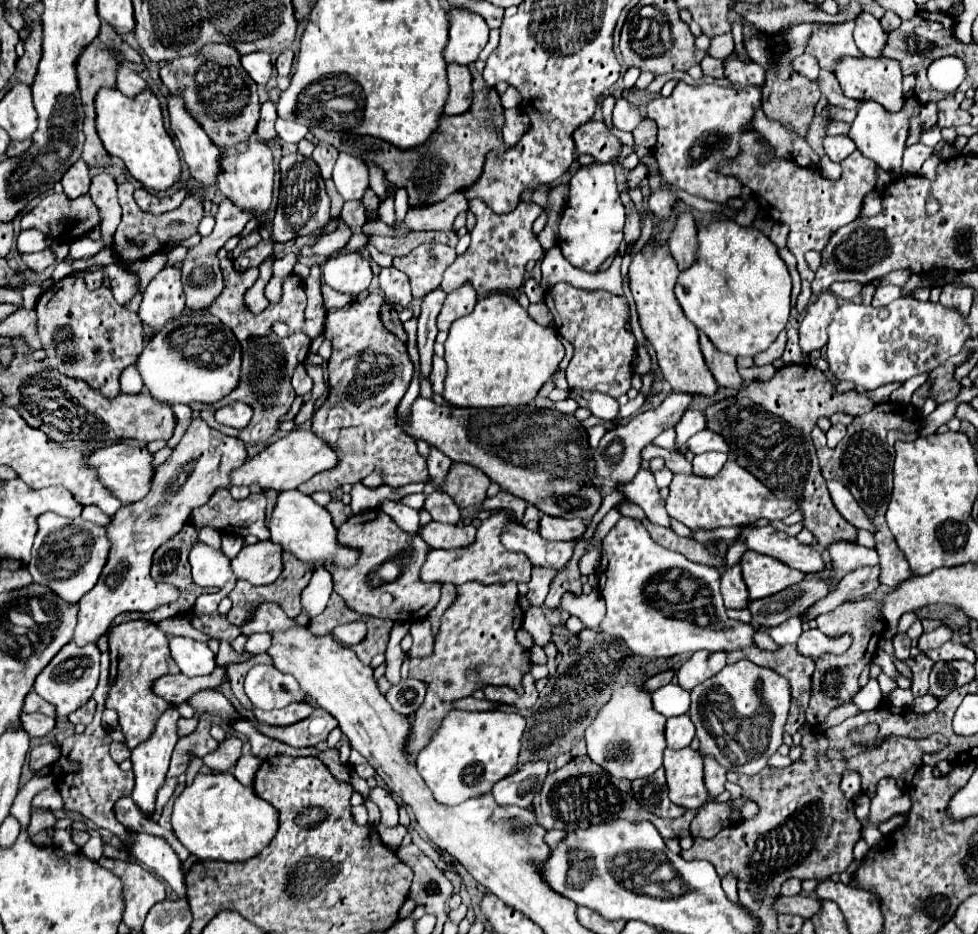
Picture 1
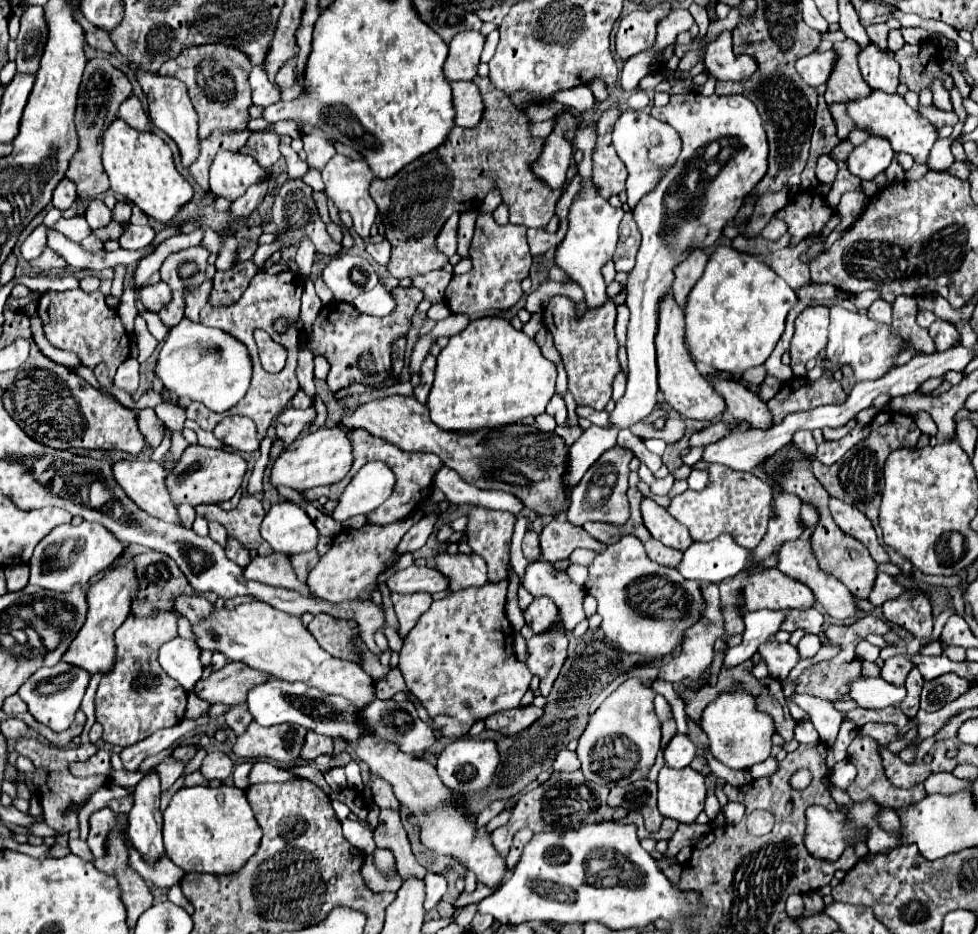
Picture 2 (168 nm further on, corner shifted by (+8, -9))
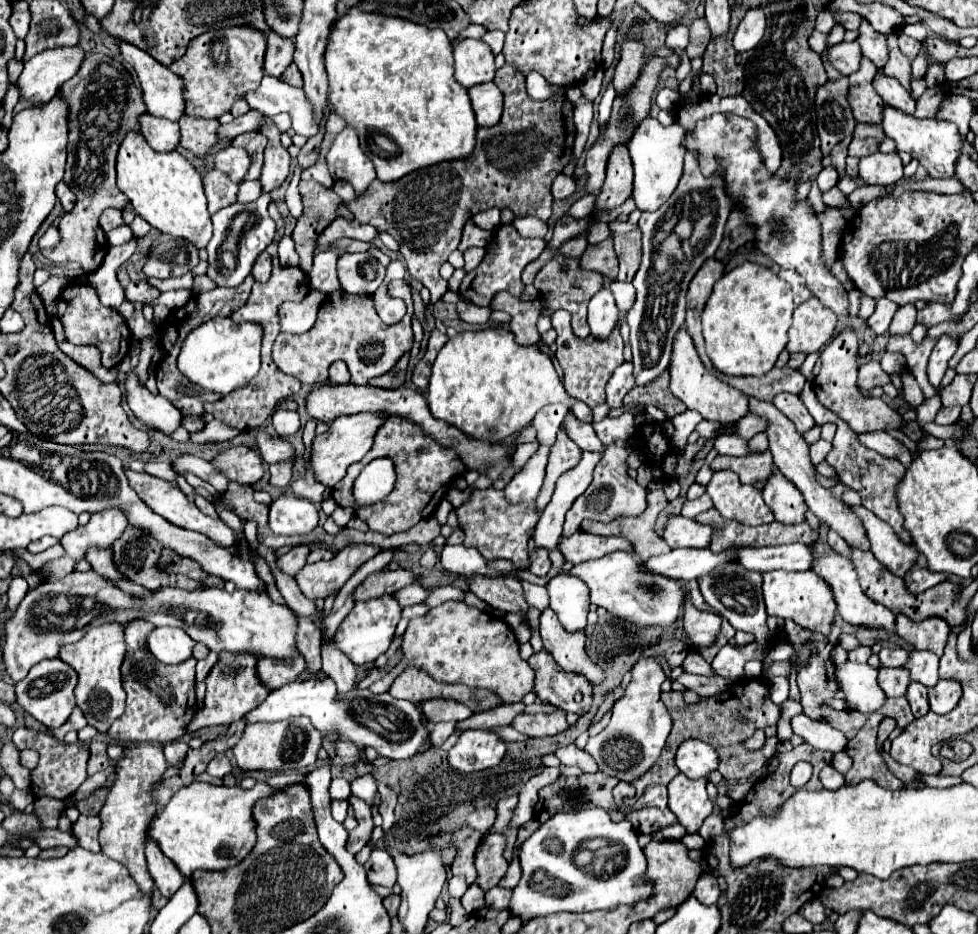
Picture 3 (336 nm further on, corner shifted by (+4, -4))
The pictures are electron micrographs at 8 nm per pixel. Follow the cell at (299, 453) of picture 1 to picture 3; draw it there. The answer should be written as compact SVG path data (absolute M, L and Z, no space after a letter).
M367 412L367 414L359 414L359 416L339 416L337 420L331 422L329 432L317 436L317 440L313 442L313 458L311 458L311 466L315 470L315 476L319 482L323 482L325 486L333 488L343 476L345 470L353 464L359 462L373 446L373 438L375 432L385 424L389 416L379 416L379 412Z

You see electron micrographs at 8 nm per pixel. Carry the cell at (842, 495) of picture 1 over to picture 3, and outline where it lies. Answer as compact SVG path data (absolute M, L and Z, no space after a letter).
M853 506L853 512L863 520L867 530L867 538L871 542L873 556L895 576L903 578L911 566L917 562L917 548L913 544L905 544L899 536L889 528L883 520L879 520L873 512L863 506Z

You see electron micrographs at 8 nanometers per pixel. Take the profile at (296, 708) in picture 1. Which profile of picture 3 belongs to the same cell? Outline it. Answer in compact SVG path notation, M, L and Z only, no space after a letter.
M287 718L279 722L257 722L245 728L241 740L233 746L233 756L243 772L249 770L297 770L315 764L323 734L307 718Z

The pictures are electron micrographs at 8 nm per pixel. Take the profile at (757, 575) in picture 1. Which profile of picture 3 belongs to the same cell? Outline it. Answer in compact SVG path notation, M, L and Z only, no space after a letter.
M775 570L775 572L763 574L763 598L767 604L769 616L777 616L783 620L789 618L805 630L813 630L813 632L821 632L829 636L831 626L835 622L835 614L837 614L837 604L829 584L821 576L817 576L813 570L809 572Z

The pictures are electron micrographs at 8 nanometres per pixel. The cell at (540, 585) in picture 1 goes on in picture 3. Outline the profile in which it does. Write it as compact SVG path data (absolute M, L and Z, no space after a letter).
M545 610L541 614L539 634L543 638L545 650L555 658L555 662L565 668L565 672L583 674L589 684L601 684L605 680L605 670L593 662L585 650L585 634L563 632L555 612Z

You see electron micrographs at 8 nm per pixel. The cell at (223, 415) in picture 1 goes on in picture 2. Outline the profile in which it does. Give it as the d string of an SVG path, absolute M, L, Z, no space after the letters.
M235 415L235 417L225 417L223 421L219 421L217 427L213 429L213 435L237 451L253 453L259 449L255 431L257 429L251 419L243 415Z

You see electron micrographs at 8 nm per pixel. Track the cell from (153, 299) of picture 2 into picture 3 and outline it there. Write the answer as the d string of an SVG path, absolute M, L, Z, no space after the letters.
M137 280L137 282L129 282L129 286L125 288L125 300L131 304L149 304L153 300L159 298L159 290L153 288L151 284L147 284L147 280Z

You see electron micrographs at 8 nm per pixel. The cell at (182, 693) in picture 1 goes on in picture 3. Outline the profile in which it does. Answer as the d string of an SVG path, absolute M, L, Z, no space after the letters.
M295 656L295 660L283 660L283 658L259 660L259 666L257 666L261 682L271 690L281 688L283 684L289 684L289 682L295 682L303 670L305 670L303 656Z

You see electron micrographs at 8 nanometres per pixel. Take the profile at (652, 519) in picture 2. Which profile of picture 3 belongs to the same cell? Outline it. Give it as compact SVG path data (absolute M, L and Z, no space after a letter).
M671 516L663 538L669 548L709 548L711 528L685 516Z

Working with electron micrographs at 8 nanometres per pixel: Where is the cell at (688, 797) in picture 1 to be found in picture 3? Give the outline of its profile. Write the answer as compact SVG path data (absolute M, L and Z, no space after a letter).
M679 774L669 784L669 808L685 826L687 834L699 832L703 820L713 814L713 804L707 796L707 778L689 780Z

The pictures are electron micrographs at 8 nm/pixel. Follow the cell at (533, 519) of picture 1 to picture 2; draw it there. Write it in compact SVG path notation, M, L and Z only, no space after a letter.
M527 531L523 537L523 555L527 561L537 561L541 557L539 551L539 535L535 531Z

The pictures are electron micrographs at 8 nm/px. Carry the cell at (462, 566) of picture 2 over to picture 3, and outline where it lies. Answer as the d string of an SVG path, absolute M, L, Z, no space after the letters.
M473 576L473 578L469 578L469 582L471 582L471 590L473 590L473 594L475 594L477 598L481 598L481 600L487 602L491 608L497 608L497 610L501 610L501 612L505 612L505 614L511 614L511 612L513 612L513 614L521 614L521 622L529 626L529 622L527 622L529 604L527 604L525 598L523 598L523 586L521 586L519 580L515 580L515 578Z

